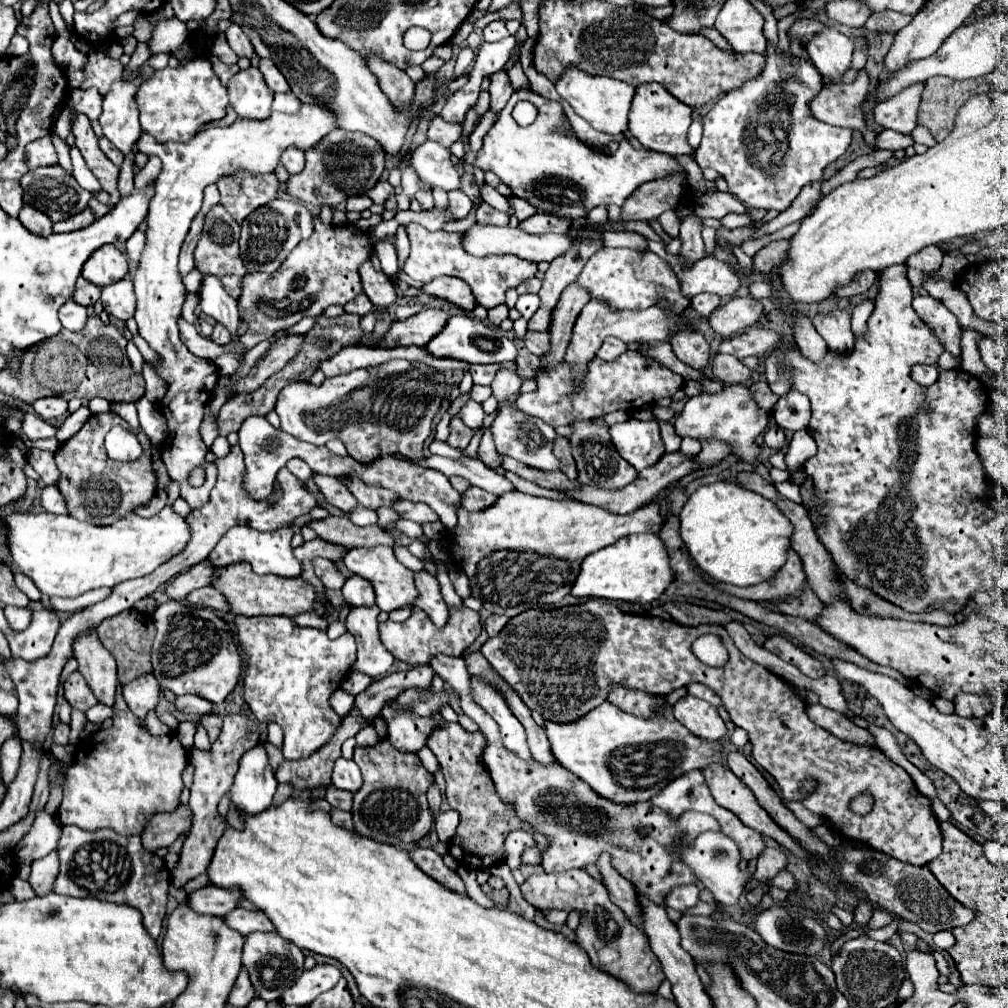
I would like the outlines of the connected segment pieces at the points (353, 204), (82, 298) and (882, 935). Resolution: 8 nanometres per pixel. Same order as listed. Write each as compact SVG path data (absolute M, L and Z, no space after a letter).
M362 194L362 196L350 196L348 202L346 202L346 210L358 210L358 212L362 212L362 210L370 208L372 204L374 202L366 194Z
M80 276L76 282L76 290L74 290L72 300L82 306L92 306L92 304L96 304L98 298L100 298L100 288Z
M892 921L887 926L884 926L877 930L869 930L865 932L865 935L878 941L886 942L888 941L893 934L898 931L899 922Z

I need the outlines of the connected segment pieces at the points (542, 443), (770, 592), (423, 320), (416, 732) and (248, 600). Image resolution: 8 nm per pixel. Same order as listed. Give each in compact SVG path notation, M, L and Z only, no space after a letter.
M510 398L510 404L498 410L498 416L494 418L494 422L490 426L498 454L506 454L506 456L510 456L518 462L524 462L526 466L538 468L542 472L560 470L560 460L552 452L552 446L556 440L556 430L538 418L530 418L528 414L514 410L514 400L516 398Z
M794 550L786 552L786 564L768 580L768 582L760 582L756 586L734 586L734 584L722 584L712 580L708 574L704 574L706 580L710 580L712 584L718 586L718 590L734 594L738 598L746 598L746 600L754 600L754 602L768 602L768 600L778 600L778 598L788 598L788 596L796 596L806 580L804 570L802 570L802 562L798 558L798 554Z
M422 310L406 320L392 322L390 330L378 338L374 332L364 334L364 338L358 340L358 346L366 348L394 348L394 346L424 346L438 330L442 330L442 324L446 324L448 314L442 310Z
M392 704L384 706L382 716L388 724L388 740L394 744L394 748L406 752L418 752L426 744L430 730L438 726L438 722L422 718L414 710L394 708Z
M238 562L230 566L214 568L212 586L220 590L230 606L232 614L242 616L290 616L294 618L300 612L308 612L314 606L314 588L308 586L302 578L282 578L274 574L256 574L250 564Z

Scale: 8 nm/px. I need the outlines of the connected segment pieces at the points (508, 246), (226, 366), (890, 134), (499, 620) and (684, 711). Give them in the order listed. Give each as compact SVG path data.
M474 224L470 230L466 230L464 236L464 250L474 256L488 256L488 254L514 254L518 258L530 260L530 262L552 262L554 258L566 254L574 246L576 238L572 234L526 234L516 228L498 228L498 226L478 226Z
M224 354L224 356L220 356L218 360L214 360L214 364L218 366L220 374L228 374L228 376L230 376L232 372L238 370L240 358L242 358L242 354Z
M882 130L876 136L876 146L886 150L904 150L908 146L914 146L914 138L910 134L900 134L894 130Z
M492 616L492 618L486 620L484 626L486 626L488 636L496 636L506 624L508 624L508 618L506 618L506 616Z
M684 696L672 706L672 712L674 712L674 718L698 738L716 742L726 734L726 726L718 716L716 706L700 698Z

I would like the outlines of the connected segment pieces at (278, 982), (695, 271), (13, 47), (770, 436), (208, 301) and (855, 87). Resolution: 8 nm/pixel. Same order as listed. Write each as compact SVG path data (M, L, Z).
M252 932L244 936L242 966L248 970L256 994L266 1002L282 998L284 990L288 990L304 972L302 964L304 964L304 952L290 940L282 938L278 932Z
M650 240L650 250L668 262L686 298L692 298L700 292L708 292L716 296L734 296L736 290L742 286L740 276L732 272L728 264L722 260L702 258L696 260L694 264L688 264L684 256L670 254L664 250L662 242L652 242L652 240Z
M15 34L11 40L10 46L8 47L6 54L8 56L22 56L29 53L28 47L28 41L19 34Z
M768 428L764 432L764 444L772 450L784 450L786 448L786 434L782 428Z
M202 274L198 296L200 296L200 306L204 314L212 316L216 322L224 322L224 326L228 326L232 332L232 340L236 340L236 328L240 326L236 300L230 294L226 294L218 276Z
M858 76L852 84L848 86L832 86L826 84L810 102L810 112L818 120L832 124L832 126L842 126L850 130L858 130L863 134L866 142L866 124L864 124L864 114L860 108L862 98L868 92L868 78L862 82L862 76Z

